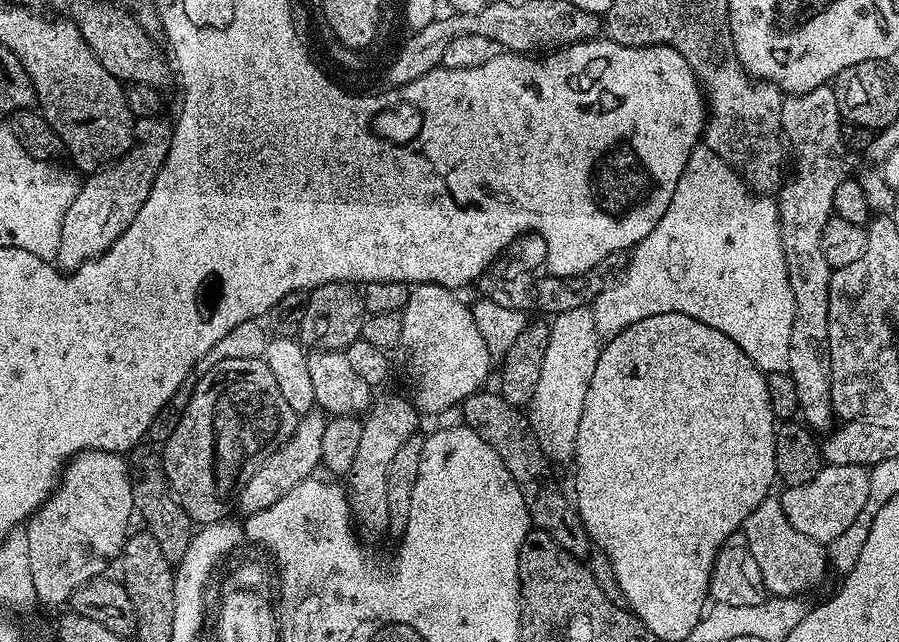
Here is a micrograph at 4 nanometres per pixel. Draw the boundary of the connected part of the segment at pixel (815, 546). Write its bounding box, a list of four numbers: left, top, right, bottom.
[742,498,830,596]

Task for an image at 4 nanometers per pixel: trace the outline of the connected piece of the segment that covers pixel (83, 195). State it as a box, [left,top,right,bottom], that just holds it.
[54,114,173,270]

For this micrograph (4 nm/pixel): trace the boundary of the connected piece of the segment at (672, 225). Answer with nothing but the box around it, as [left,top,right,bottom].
[590,146,796,374]

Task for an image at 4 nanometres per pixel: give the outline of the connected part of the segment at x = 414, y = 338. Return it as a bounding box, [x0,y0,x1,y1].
[398,283,492,413]

